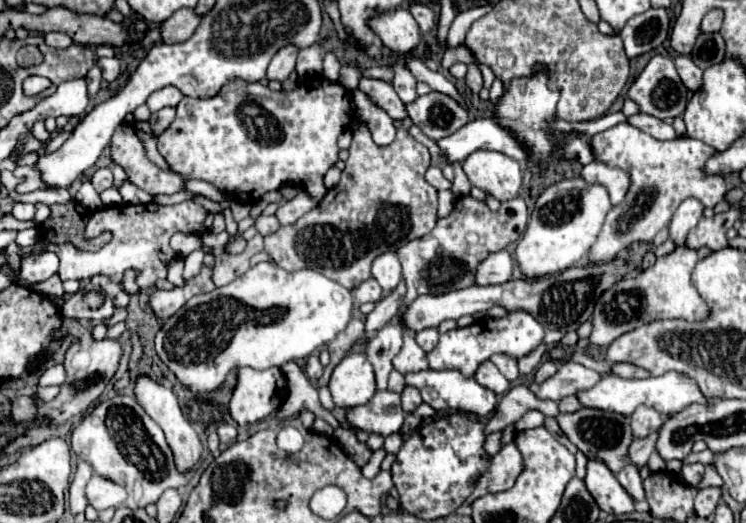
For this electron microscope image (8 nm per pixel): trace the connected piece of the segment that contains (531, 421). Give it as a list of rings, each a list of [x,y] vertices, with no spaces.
[[[527,411],[517,423],[515,423],[515,429],[517,433],[521,433],[523,429],[535,429],[535,427],[541,427],[543,425],[543,415],[539,411]]]

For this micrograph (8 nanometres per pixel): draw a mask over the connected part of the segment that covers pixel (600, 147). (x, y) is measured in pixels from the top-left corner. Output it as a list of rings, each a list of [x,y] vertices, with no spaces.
[[[619,123],[603,133],[593,135],[591,145],[595,159],[607,163],[609,167],[625,167],[631,175],[629,193],[607,213],[603,229],[591,247],[589,259],[593,263],[613,259],[631,243],[651,241],[657,231],[669,225],[681,201],[697,197],[705,207],[715,207],[725,197],[725,179],[719,175],[707,177],[703,173],[703,163],[715,153],[715,149],[697,139],[679,137],[673,141],[657,141],[629,123]]]

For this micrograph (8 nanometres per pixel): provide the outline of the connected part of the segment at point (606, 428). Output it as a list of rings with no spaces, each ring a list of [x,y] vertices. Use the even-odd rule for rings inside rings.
[[[579,409],[575,413],[559,413],[557,415],[557,423],[561,427],[561,431],[569,437],[569,441],[583,451],[589,459],[601,459],[615,475],[621,471],[621,467],[625,465],[625,453],[627,447],[633,441],[633,433],[631,433],[631,425],[627,421],[625,415],[617,415],[617,413],[609,413],[609,411],[601,411],[601,409]]]

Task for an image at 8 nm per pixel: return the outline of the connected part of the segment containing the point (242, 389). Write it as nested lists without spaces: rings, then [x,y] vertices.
[[[279,367],[265,371],[237,369],[237,385],[229,401],[229,413],[239,425],[257,423],[273,415],[287,395],[287,379]]]

